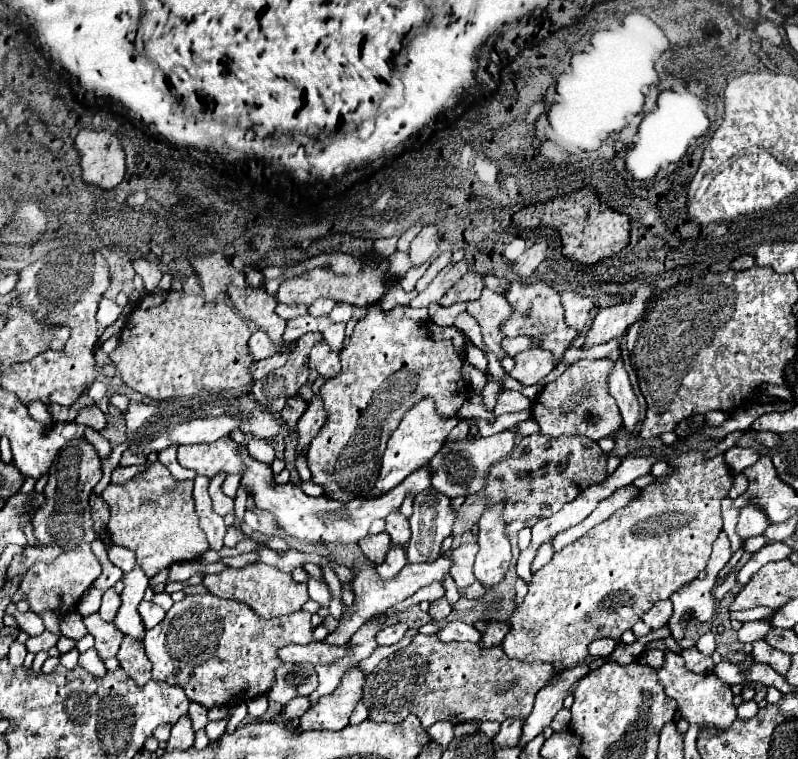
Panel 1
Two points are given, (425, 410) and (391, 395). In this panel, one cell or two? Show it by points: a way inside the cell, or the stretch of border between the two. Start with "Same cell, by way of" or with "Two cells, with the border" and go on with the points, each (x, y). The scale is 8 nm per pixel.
Two cells, with the border (385, 452), (387, 442), (391, 434), (399, 427), (403, 416), (421, 400), (428, 397), (434, 398), (435, 408), (439, 414), (446, 417), (457, 415)

